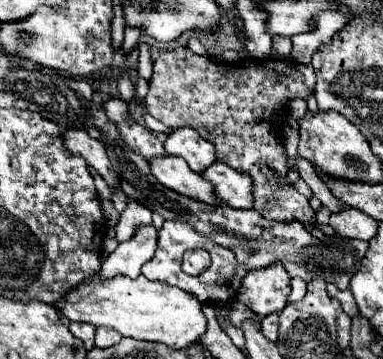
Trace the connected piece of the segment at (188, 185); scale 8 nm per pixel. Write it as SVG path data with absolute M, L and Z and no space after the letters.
M165 154L159 158L151 158L149 166L151 166L151 174L155 174L155 178L169 190L175 190L183 196L189 196L205 204L217 204L211 184L205 182L199 174L195 174L187 166L187 162L183 162L183 158Z

